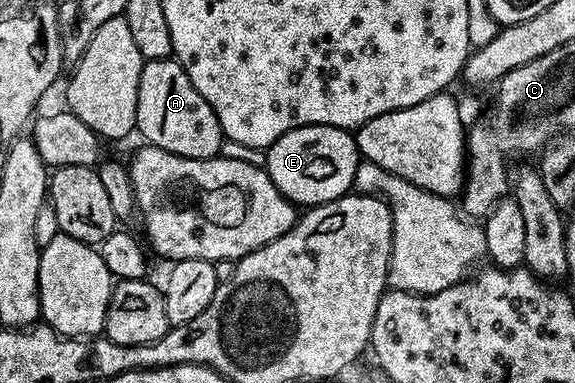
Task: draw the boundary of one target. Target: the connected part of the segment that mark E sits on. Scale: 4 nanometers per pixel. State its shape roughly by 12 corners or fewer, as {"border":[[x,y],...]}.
{"border":[[299,126],[266,151],[297,207],[349,193],[362,161],[337,126]]}

